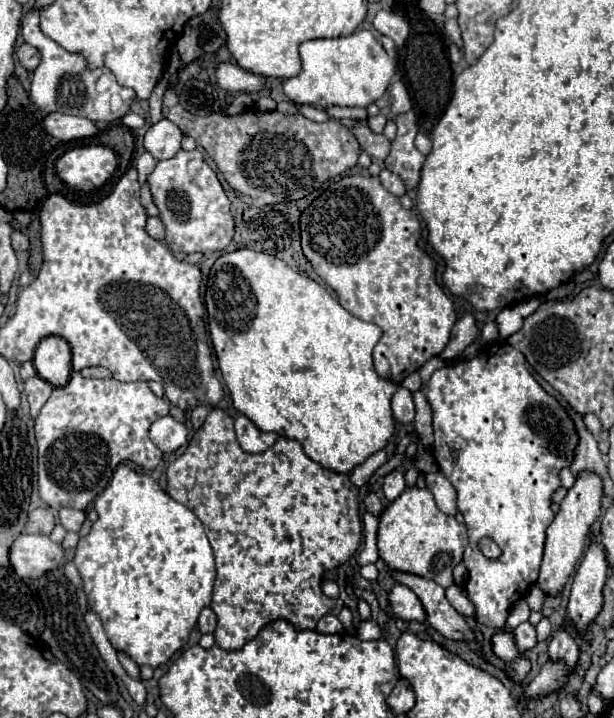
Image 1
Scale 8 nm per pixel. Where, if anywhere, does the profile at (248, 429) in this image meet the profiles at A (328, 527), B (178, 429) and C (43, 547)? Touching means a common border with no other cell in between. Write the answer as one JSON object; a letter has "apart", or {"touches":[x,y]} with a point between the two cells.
{"A":{"touches":[243,448]},"B":"apart","C":"apart"}

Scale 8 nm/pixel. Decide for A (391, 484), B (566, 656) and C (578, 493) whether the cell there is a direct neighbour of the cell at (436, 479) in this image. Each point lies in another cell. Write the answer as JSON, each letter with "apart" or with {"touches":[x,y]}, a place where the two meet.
{"A":"apart","B":"apart","C":"apart"}

